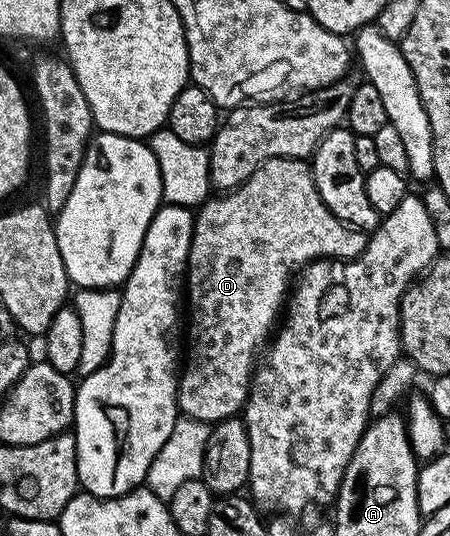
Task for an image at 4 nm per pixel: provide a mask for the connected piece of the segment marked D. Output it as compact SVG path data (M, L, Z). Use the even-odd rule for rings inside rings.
M298 157L269 159L265 163L261 163L257 167L257 171L253 171L253 175L249 175L249 179L245 179L245 183L241 183L237 188L224 192L222 195L215 196L198 206L195 213L193 239L189 247L189 259L187 260L187 272L185 274L185 301L186 304L187 301L191 304L191 322L187 325L187 337L185 333L185 360L182 362L179 373L180 414L208 423L229 420L247 404L247 393L251 389L251 378L257 368L257 358L264 346L268 344L269 338L284 312L285 302L288 300L289 290L293 285L293 278L299 270L311 261L350 259L361 255L361 251L365 251L368 239L368 234L362 233L359 229L354 229L352 225L346 225L344 221L337 219L337 215L333 215L333 211L329 211L329 207L325 207L325 203L317 191L317 183L313 183L310 164Z

